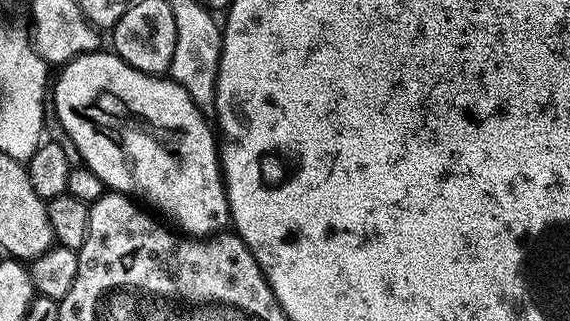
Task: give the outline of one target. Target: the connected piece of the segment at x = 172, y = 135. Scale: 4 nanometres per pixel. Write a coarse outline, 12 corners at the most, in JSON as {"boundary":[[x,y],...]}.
{"boundary":[[113,51],[61,65],[53,115],[107,189],[183,233],[231,223],[188,90]]}

